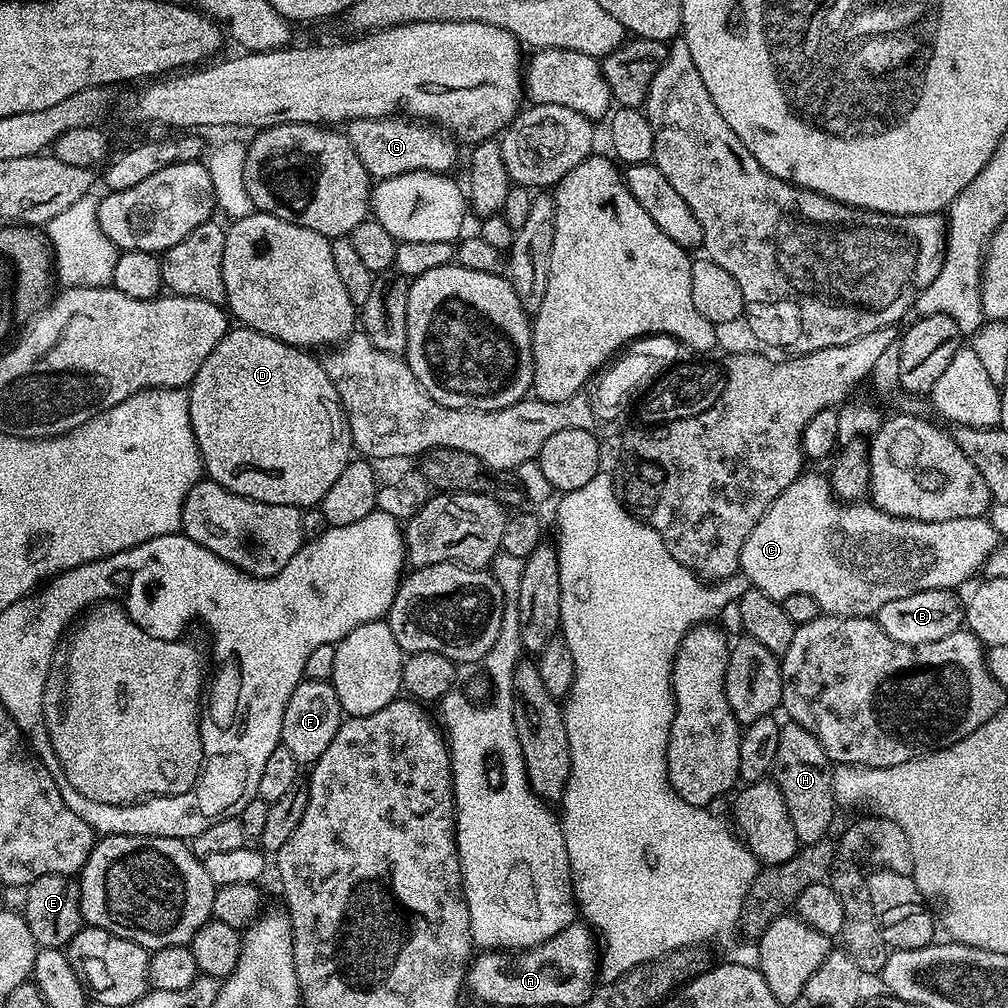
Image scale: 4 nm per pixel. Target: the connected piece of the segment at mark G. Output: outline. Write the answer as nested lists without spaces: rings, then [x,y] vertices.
[[[362,118],[349,120],[346,135],[354,154],[358,154],[362,166],[366,166],[369,176],[385,180],[407,172],[451,173],[456,164],[457,141],[449,133],[427,122],[413,122],[408,118]]]

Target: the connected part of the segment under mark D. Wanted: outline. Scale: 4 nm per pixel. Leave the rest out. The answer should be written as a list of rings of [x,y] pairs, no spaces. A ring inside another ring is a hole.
[[[243,326],[233,327],[220,339],[218,346],[214,346],[210,358],[206,358],[206,362],[202,362],[202,370],[198,370],[198,374],[186,388],[190,426],[194,430],[194,438],[200,451],[202,468],[207,479],[213,480],[215,484],[221,484],[234,494],[258,502],[277,504],[278,506],[294,506],[301,510],[319,505],[326,490],[330,490],[330,486],[334,486],[338,474],[342,474],[342,470],[346,470],[349,460],[353,459],[354,445],[348,425],[348,416],[344,413],[344,407],[338,398],[338,390],[326,374],[323,363],[319,359],[315,360],[312,356],[315,355],[311,351],[295,348],[278,338],[270,338],[266,334],[256,332],[253,328]]]

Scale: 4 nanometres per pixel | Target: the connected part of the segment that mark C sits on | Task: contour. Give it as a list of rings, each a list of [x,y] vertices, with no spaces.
[[[808,471],[802,474],[762,514],[758,526],[750,530],[750,538],[746,538],[746,546],[742,546],[740,555],[740,572],[748,579],[749,585],[758,590],[762,590],[770,598],[783,602],[790,598],[790,594],[810,594],[814,602],[818,602],[821,613],[834,616],[870,616],[875,617],[876,612],[886,606],[886,602],[894,602],[894,598],[906,598],[906,594],[918,594],[922,590],[938,590],[946,588],[949,590],[959,589],[959,584],[964,584],[971,578],[975,572],[979,573],[983,569],[985,562],[988,561],[988,555],[996,549],[996,545],[1001,543],[1002,537],[992,525],[991,519],[984,516],[975,516],[974,518],[950,518],[946,522],[922,522],[921,520],[907,520],[901,516],[891,516],[877,508],[871,502],[845,502],[838,500],[832,492],[832,485],[827,475],[819,476],[816,472]]]

